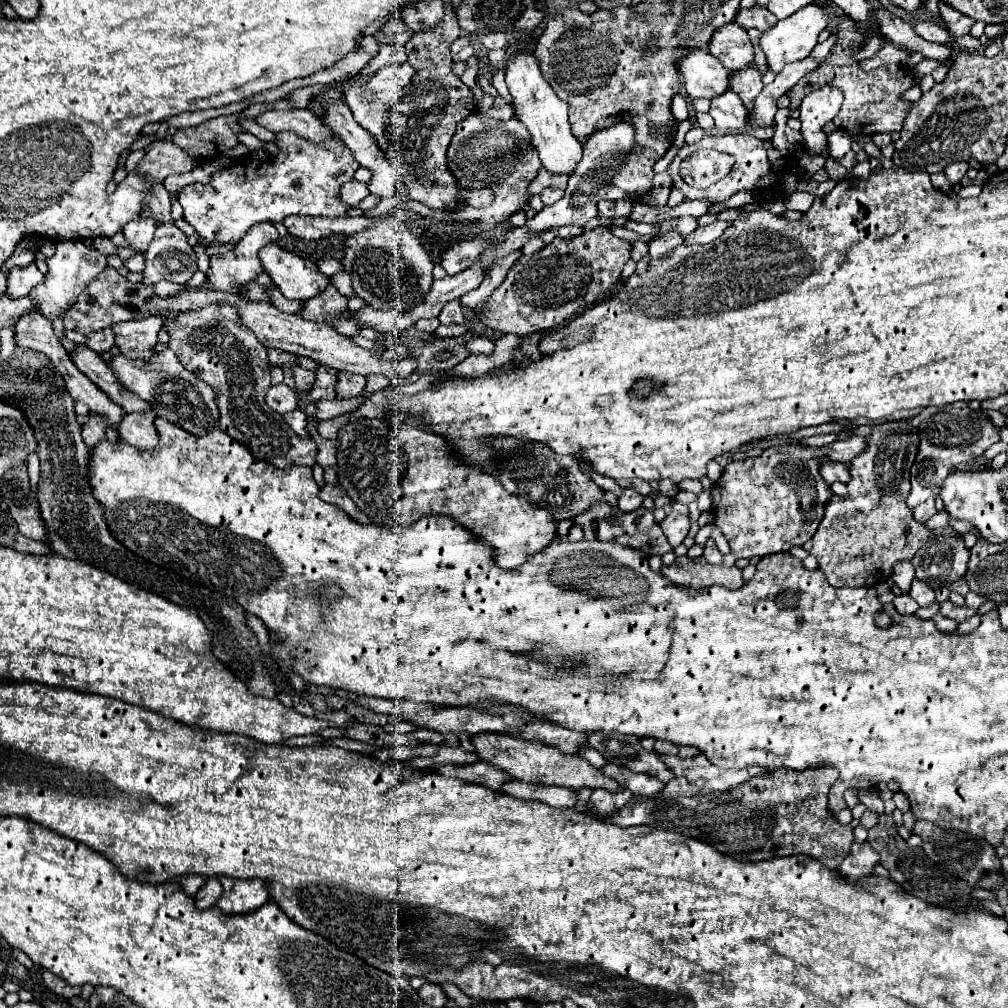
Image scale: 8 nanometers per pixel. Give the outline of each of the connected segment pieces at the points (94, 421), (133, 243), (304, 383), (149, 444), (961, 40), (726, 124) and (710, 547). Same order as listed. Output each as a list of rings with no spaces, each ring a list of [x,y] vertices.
[[[92,414],[88,416],[86,426],[82,426],[82,438],[90,448],[94,448],[100,440],[118,442],[118,434],[100,416],[92,416]]]
[[[138,216],[136,220],[128,222],[122,232],[124,232],[124,238],[128,240],[128,244],[130,244],[130,248],[134,252],[146,252],[148,250],[148,242],[152,242],[154,230],[156,230],[154,220]]]
[[[294,366],[294,380],[296,380],[296,386],[300,388],[300,390],[308,390],[308,386],[312,386],[314,382],[314,372],[310,372],[310,370],[304,370],[304,368],[300,368],[300,366]]]
[[[132,412],[126,414],[118,426],[120,438],[140,450],[152,450],[158,446],[158,432],[154,428],[154,412]]]
[[[964,34],[964,36],[954,36],[952,38],[954,40],[954,44],[958,46],[958,48],[962,48],[962,50],[982,50],[982,44],[980,44],[980,40],[978,38],[974,38],[974,36],[970,36],[970,34]]]
[[[726,90],[720,96],[712,98],[710,106],[710,116],[716,122],[716,128],[722,130],[738,130],[746,126],[746,114],[748,110],[744,108],[740,96],[736,96],[734,90]]]
[[[710,538],[708,542],[706,542],[706,546],[704,546],[704,554],[702,554],[710,564],[722,564],[722,552],[716,548],[716,544],[714,544],[714,540]]]

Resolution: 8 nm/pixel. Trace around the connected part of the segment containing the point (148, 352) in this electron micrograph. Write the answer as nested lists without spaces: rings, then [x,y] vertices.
[[[148,316],[114,324],[112,330],[116,336],[116,346],[126,358],[148,362],[154,356],[152,346],[158,342],[158,330],[162,328],[162,324],[162,316]]]

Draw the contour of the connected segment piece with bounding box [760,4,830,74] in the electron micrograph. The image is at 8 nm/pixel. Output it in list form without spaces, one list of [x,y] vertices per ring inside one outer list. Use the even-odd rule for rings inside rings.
[[[808,4],[804,8],[800,8],[798,12],[794,12],[790,18],[784,18],[784,20],[778,20],[778,24],[774,24],[768,32],[762,32],[762,38],[760,38],[760,46],[766,54],[766,60],[768,60],[768,68],[778,74],[786,64],[790,62],[798,62],[798,60],[804,60],[812,48],[816,46],[816,38],[818,34],[826,28],[830,16],[828,12],[818,6],[818,4]]]

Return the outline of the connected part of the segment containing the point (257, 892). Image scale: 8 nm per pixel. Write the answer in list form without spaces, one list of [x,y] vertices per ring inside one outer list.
[[[222,876],[222,896],[216,908],[224,914],[248,914],[268,900],[268,888],[260,880],[232,880]]]

